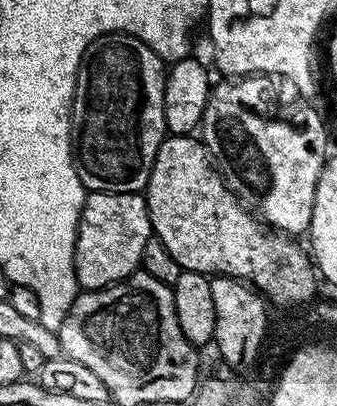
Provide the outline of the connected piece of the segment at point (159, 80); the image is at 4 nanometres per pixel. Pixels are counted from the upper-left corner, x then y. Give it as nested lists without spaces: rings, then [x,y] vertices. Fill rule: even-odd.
[[[98,36],[85,50],[75,75],[75,97],[71,103],[71,146],[75,169],[84,188],[92,192],[142,193],[149,182],[157,150],[168,135],[165,122],[165,64],[136,36]]]

